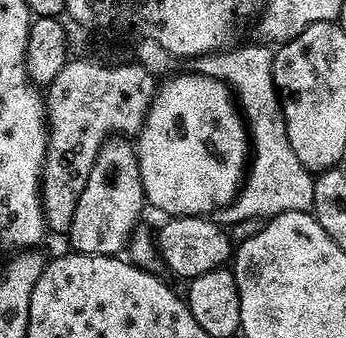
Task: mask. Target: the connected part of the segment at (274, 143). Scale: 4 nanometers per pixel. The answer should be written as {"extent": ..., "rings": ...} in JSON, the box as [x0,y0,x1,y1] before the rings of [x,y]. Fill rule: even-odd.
{"extent":[192,44,315,228],"rings":[[[266,44],[257,45],[235,45],[233,48],[204,54],[192,62],[197,73],[218,78],[230,87],[246,123],[246,133],[250,135],[252,153],[242,186],[233,202],[218,207],[212,215],[213,221],[223,228],[238,226],[253,218],[269,220],[284,212],[310,212],[314,208],[315,175],[304,168],[304,164],[300,164],[292,143],[288,141],[284,102],[274,82],[274,50]]]}

